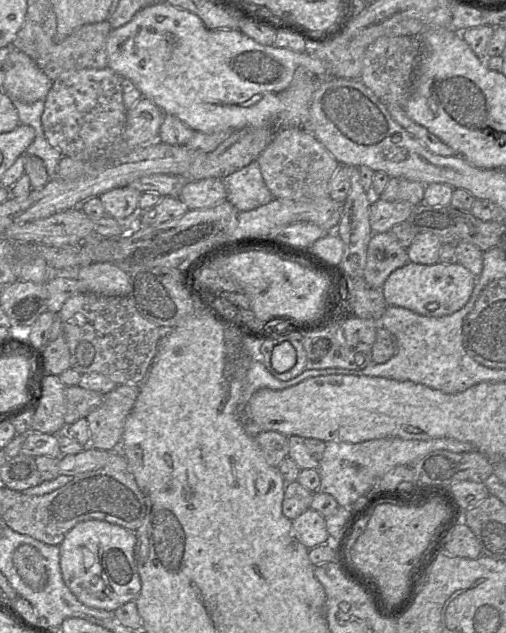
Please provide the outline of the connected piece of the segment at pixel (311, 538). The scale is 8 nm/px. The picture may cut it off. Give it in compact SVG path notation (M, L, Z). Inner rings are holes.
M311 508L292 520L292 528L298 540L308 549L330 542L326 518Z

